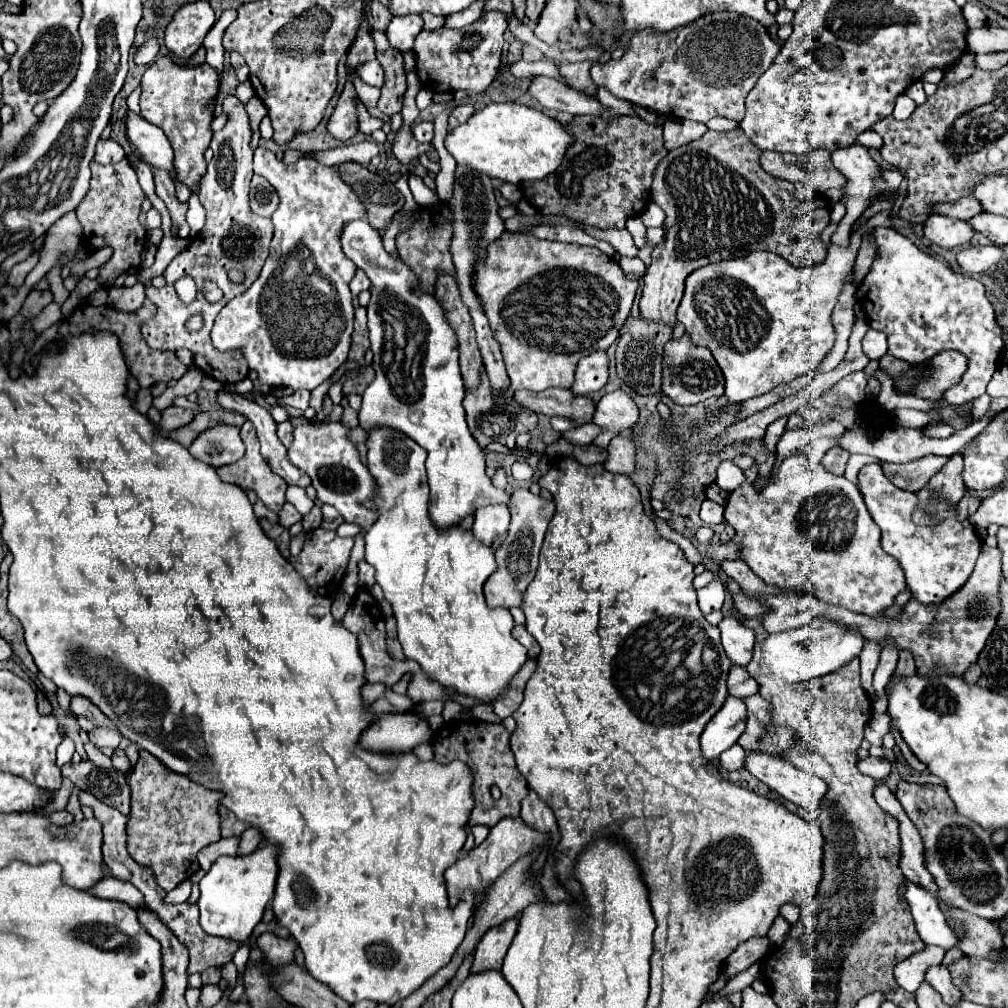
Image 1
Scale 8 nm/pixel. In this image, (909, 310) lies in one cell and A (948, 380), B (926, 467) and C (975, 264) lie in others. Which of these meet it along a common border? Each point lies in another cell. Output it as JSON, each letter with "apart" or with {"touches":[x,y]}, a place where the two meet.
{"A":{"touches":[964,371]},"B":"apart","C":{"touches":[965,274]}}

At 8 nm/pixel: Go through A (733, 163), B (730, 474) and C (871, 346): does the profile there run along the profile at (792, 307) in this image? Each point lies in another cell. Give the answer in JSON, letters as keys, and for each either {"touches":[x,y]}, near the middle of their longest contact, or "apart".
{"A":{"touches":[744,255]},"B":"apart","C":"apart"}

